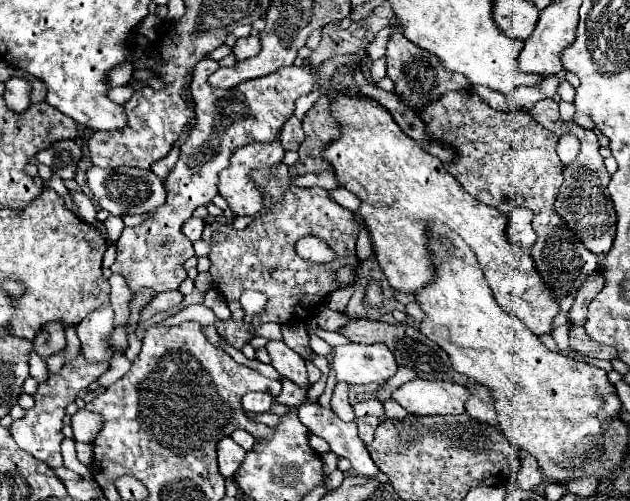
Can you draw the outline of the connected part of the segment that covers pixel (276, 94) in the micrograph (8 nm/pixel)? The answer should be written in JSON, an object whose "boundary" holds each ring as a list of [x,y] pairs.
{"boundary":[[[360,49],[358,55],[356,53],[334,55],[310,69],[290,65],[278,69],[272,75],[244,81],[230,91],[210,89],[206,81],[208,75],[212,73],[210,59],[204,59],[194,67],[190,89],[196,101],[194,109],[196,127],[190,133],[188,141],[182,145],[180,159],[166,179],[166,191],[168,191],[166,205],[162,205],[162,209],[156,209],[154,217],[146,219],[138,227],[124,227],[120,239],[116,241],[118,257],[110,269],[126,279],[134,295],[140,293],[142,289],[152,289],[156,293],[172,291],[178,289],[180,283],[186,279],[186,271],[182,269],[182,265],[194,255],[194,249],[192,243],[182,233],[182,223],[192,217],[192,211],[198,205],[208,203],[218,193],[216,191],[218,171],[222,171],[228,165],[230,153],[254,141],[270,143],[278,139],[280,127],[294,113],[294,101],[300,95],[308,95],[314,89],[322,89],[324,87],[322,81],[328,83],[340,65],[350,61],[360,61],[366,55],[368,55],[366,49]]]}

